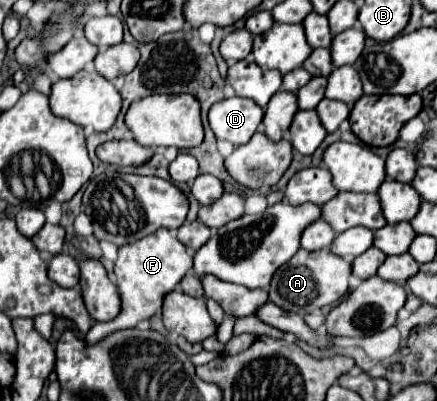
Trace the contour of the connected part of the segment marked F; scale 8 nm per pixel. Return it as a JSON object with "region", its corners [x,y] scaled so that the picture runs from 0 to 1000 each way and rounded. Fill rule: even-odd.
{"region":[[[362,571],[352,586],[339,586],[334,596],[275,616],[261,681],[279,741],[279,776],[256,800],[220,805],[197,830],[192,855],[215,860],[224,855],[224,845],[243,845],[243,835],[261,825],[311,815],[320,800],[334,800],[348,786],[357,786],[371,771],[371,746],[403,721],[403,711],[435,671],[439,671],[439,641],[430,636],[426,616],[384,571]]]}

